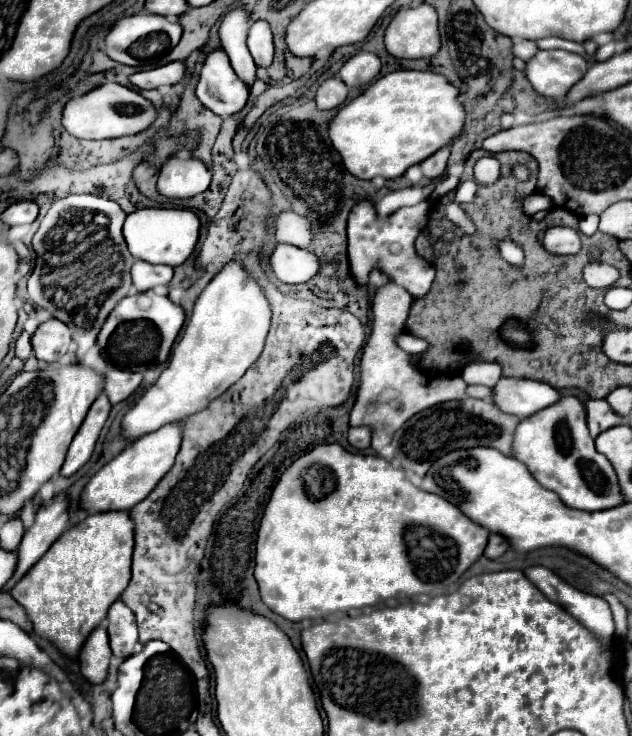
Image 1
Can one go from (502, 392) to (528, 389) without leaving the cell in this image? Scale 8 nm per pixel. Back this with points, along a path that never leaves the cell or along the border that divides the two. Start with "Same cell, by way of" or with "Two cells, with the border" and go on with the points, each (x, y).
Same cell, by way of (515, 389)

